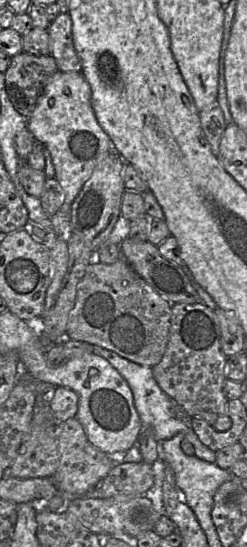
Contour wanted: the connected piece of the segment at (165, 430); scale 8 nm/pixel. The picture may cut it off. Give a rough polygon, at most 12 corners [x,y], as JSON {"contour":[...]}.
{"contour":[[93,345],[126,380],[143,428],[158,442],[183,433],[194,456],[215,463],[191,417],[158,386],[152,367]]}

